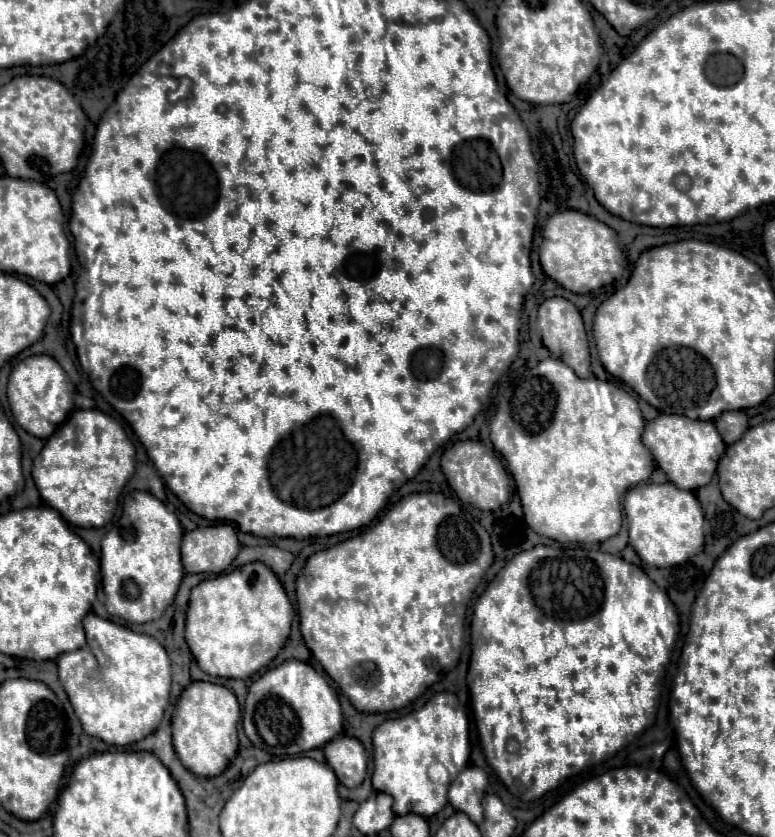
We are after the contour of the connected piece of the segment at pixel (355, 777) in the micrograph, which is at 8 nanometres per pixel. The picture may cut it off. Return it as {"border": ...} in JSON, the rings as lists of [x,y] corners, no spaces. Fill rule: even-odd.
{"border":[[[339,736],[325,748],[325,758],[339,782],[347,788],[361,786],[367,772],[367,754],[363,744],[351,736]]]}

